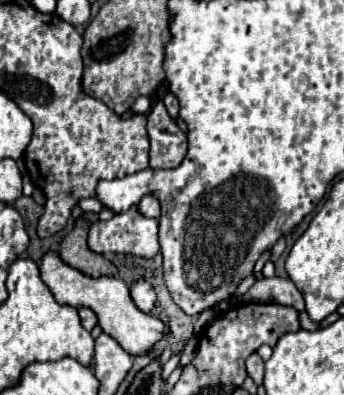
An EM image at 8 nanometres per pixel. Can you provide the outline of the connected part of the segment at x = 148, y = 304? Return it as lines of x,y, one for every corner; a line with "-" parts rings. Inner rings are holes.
137,280
131,284
131,298
135,302
135,306
141,310
141,312
151,312
155,308
155,302
157,302
157,296
155,296
155,290
151,284
147,284
145,280

